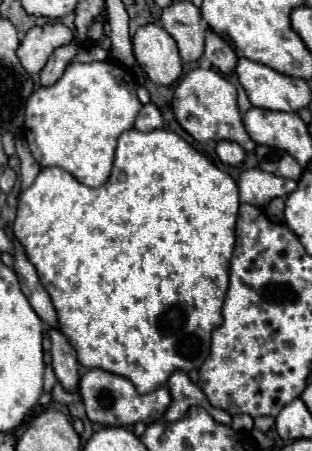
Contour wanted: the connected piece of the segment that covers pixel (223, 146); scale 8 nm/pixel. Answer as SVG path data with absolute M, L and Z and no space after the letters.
M220 140L216 144L216 154L224 164L230 164L230 166L236 166L244 160L244 150L236 142L230 142L230 140Z

